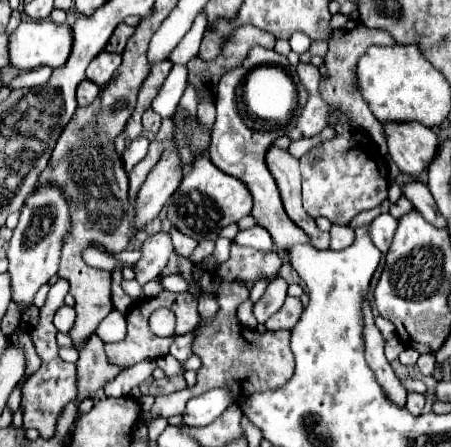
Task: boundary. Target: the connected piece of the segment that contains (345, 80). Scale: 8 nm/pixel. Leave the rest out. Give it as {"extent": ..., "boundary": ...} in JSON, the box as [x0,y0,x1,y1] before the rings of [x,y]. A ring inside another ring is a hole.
{"extent":[319,22,395,160],"boundary":[[[355,22],[351,26],[345,26],[341,30],[335,30],[333,32],[333,38],[329,40],[329,50],[327,50],[327,56],[325,56],[325,68],[329,72],[329,78],[327,80],[321,80],[321,86],[319,86],[321,96],[325,100],[329,100],[329,104],[337,106],[339,112],[349,114],[353,126],[365,130],[369,134],[369,138],[379,146],[379,152],[387,160],[391,158],[389,156],[389,150],[387,150],[387,138],[385,138],[385,134],[381,130],[381,124],[373,118],[367,102],[357,92],[357,74],[355,74],[355,70],[357,70],[359,58],[367,52],[369,46],[393,46],[393,44],[395,44],[395,40],[393,40],[393,36],[389,32],[385,32],[385,30],[369,30],[361,22]]]}

